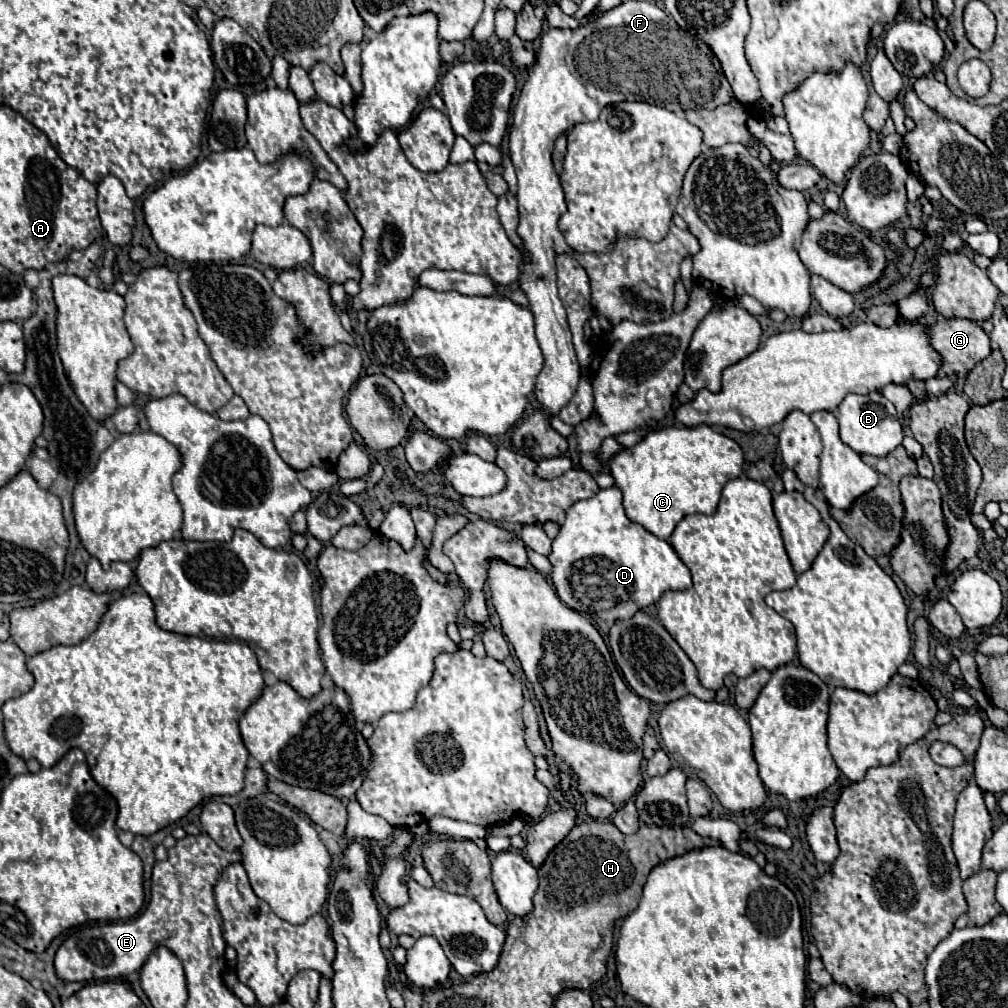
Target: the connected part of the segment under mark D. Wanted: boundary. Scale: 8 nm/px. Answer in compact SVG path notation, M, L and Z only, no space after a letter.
M610 486L600 490L596 496L588 500L578 500L566 512L566 522L562 524L558 536L552 542L552 552L548 556L552 560L552 582L556 592L560 590L562 602L584 616L600 616L606 622L632 618L638 610L658 602L658 598L666 590L684 590L692 586L692 576L688 566L680 560L678 552L672 548L668 540L662 540L648 532L644 526L632 522L622 504L622 490L618 486Z

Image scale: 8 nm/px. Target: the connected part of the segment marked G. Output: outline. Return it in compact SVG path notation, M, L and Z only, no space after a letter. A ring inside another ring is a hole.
M948 318L934 322L930 326L932 346L942 354L942 368L938 376L944 374L968 374L978 362L990 356L990 336L974 320Z

